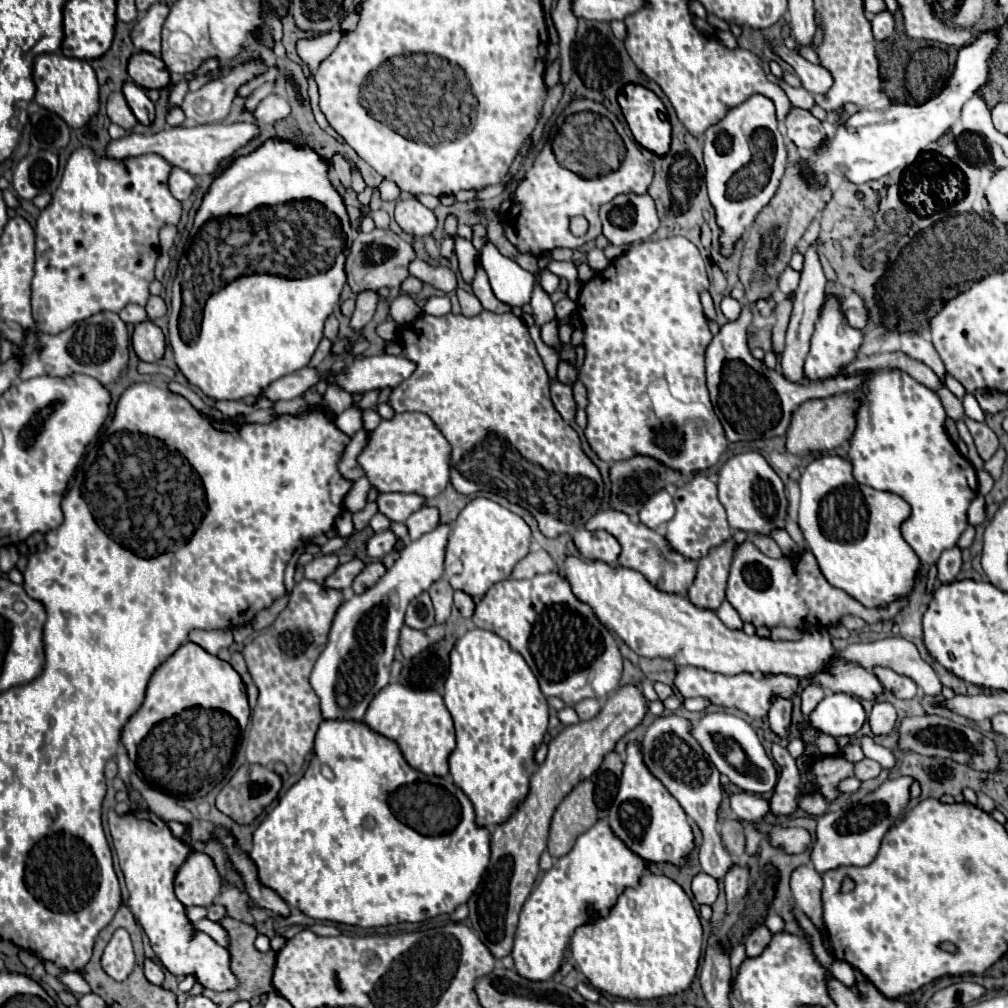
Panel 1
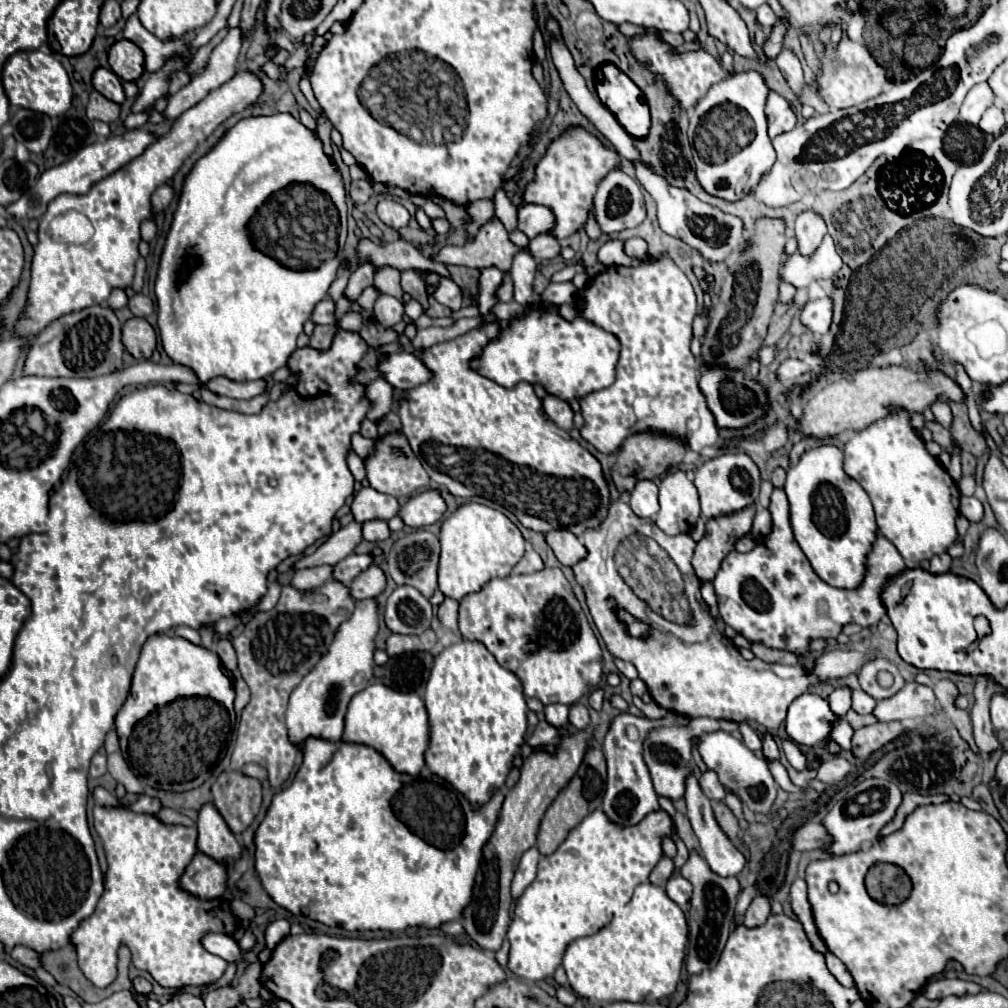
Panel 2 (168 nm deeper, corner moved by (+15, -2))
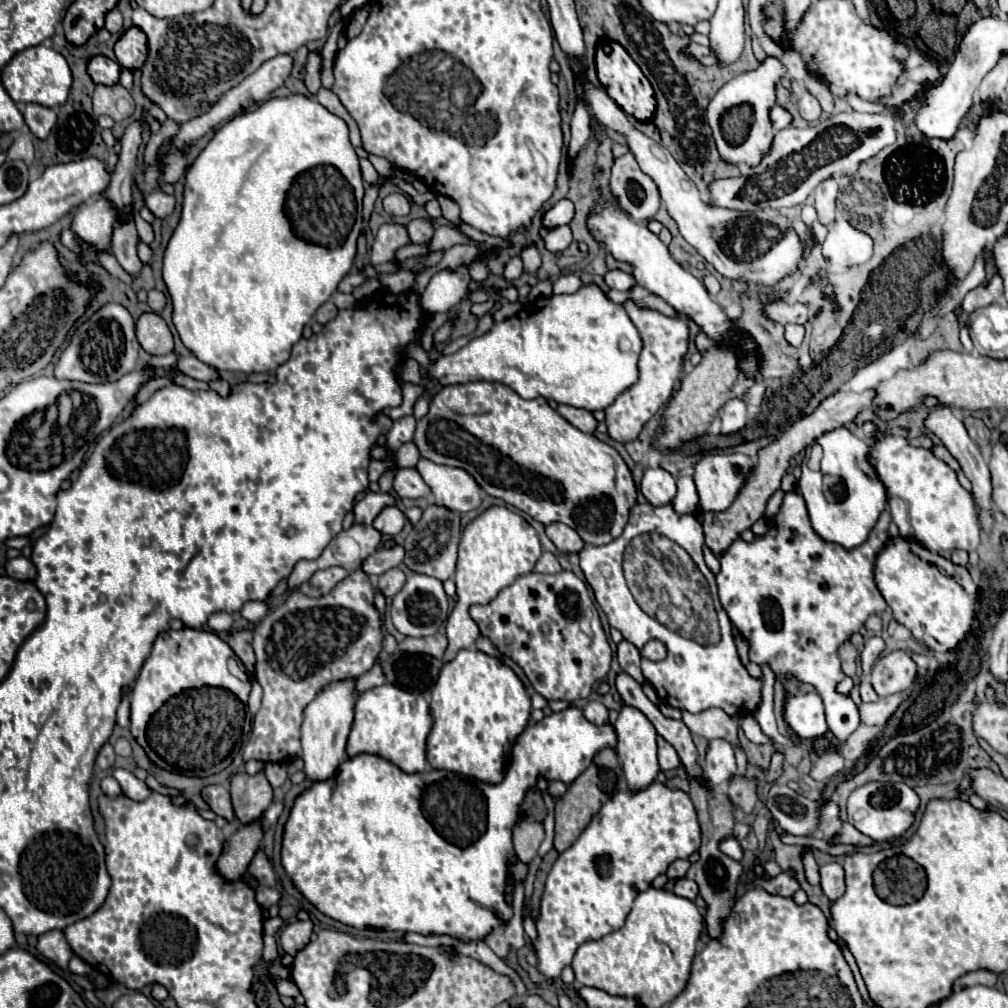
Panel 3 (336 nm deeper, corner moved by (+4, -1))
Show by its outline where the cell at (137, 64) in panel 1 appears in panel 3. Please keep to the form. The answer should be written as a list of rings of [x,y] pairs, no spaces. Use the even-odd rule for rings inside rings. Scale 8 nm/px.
[[[131,27],[115,43],[115,57],[125,69],[139,69],[147,59],[147,37],[139,27]]]

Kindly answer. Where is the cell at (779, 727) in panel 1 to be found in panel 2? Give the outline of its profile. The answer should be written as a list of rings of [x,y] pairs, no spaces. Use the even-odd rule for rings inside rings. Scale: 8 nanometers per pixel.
[[[770,736],[764,738],[764,748],[762,748],[762,752],[764,752],[764,758],[766,758],[766,760],[778,760],[778,758],[780,758],[780,750],[778,750],[776,742],[774,742]]]

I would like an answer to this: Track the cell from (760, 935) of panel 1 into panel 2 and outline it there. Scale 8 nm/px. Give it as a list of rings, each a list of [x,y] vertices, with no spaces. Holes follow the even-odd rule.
[[[758,894],[744,914],[744,924],[748,928],[752,928],[752,926],[758,926],[758,924],[764,924],[768,916],[770,916],[770,898]]]

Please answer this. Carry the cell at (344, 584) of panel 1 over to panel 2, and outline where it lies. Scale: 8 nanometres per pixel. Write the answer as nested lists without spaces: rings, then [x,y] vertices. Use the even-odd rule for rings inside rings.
[[[350,554],[334,566],[334,580],[350,584],[360,572],[364,572],[372,564],[370,554]]]

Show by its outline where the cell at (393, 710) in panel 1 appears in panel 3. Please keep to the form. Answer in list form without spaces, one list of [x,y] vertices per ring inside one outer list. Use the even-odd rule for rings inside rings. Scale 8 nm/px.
[[[383,683],[359,695],[355,703],[355,721],[347,739],[349,757],[373,753],[395,763],[405,773],[419,773],[427,765],[427,735],[433,717],[423,695],[403,691],[391,683]]]

